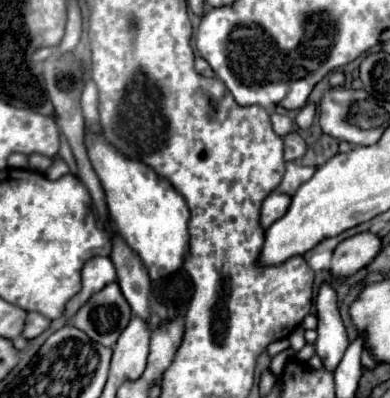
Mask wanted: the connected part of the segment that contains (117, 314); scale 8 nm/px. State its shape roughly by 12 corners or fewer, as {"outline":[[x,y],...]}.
{"outline":[[119,283],[89,297],[73,325],[113,347],[131,317]]}

